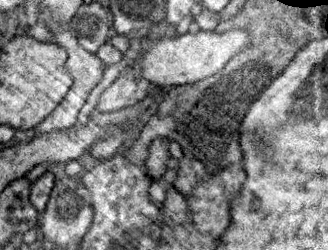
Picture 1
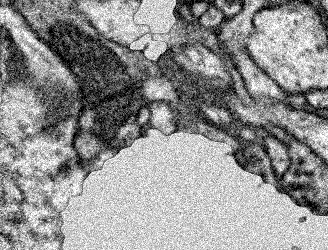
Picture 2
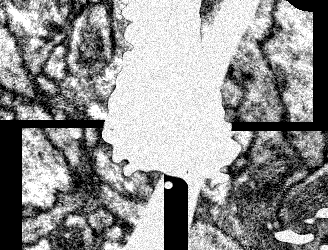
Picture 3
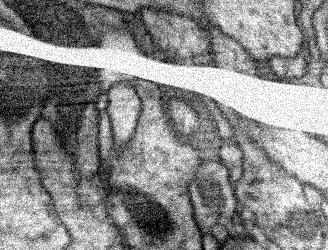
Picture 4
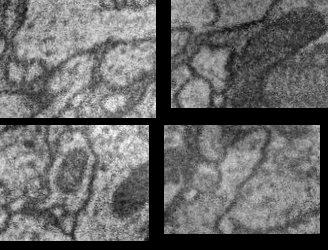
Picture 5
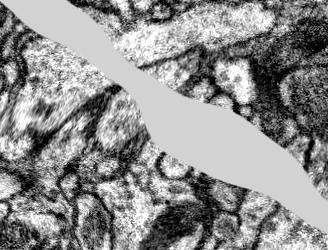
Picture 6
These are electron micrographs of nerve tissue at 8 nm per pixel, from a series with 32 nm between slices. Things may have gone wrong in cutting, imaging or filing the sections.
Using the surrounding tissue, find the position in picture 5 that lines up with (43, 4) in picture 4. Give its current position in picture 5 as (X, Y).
(288, 28)

